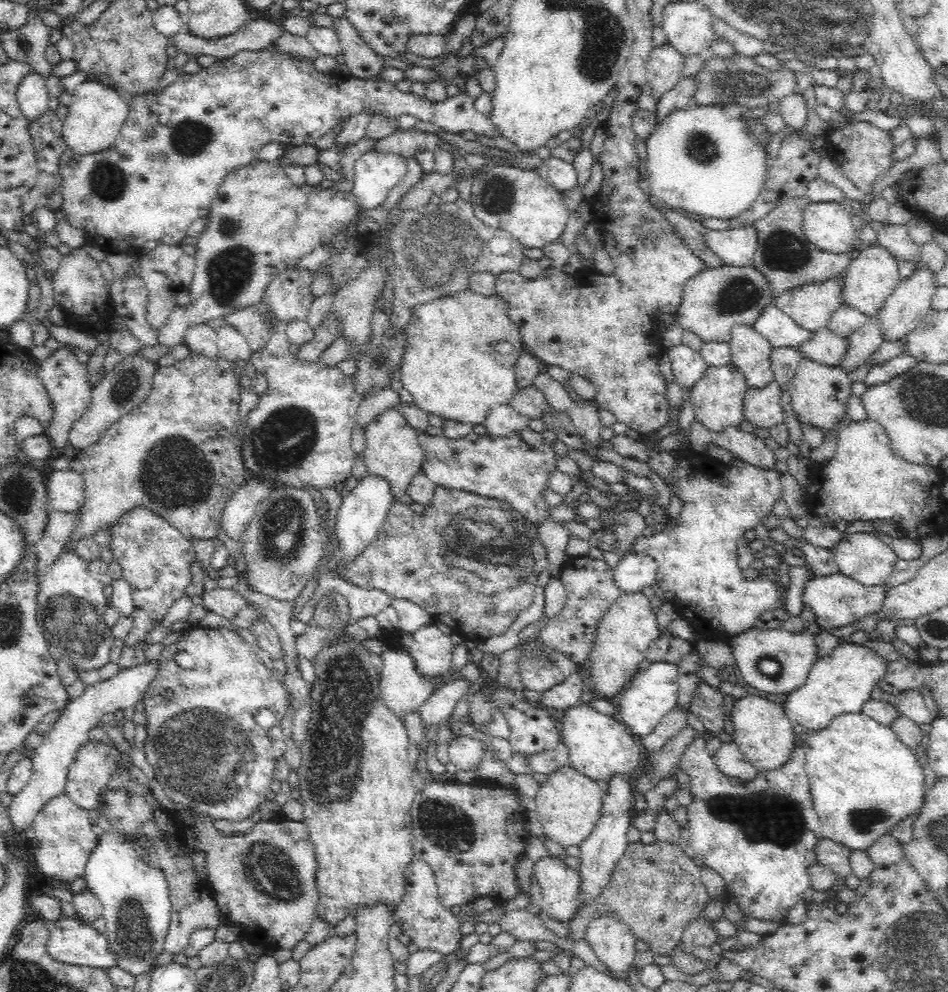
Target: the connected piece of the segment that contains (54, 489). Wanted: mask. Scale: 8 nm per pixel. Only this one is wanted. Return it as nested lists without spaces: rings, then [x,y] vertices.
[[[72,469],[52,471],[45,478],[49,505],[59,512],[77,512],[86,501],[85,481],[82,474]]]

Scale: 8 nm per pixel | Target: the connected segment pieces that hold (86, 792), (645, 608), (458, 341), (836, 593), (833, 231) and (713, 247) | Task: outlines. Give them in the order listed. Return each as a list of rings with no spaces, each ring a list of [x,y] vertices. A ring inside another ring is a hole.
[[[88,742],[78,750],[74,764],[70,766],[64,792],[86,811],[100,808],[100,799],[105,794],[116,759],[118,763],[124,762],[116,748]]]
[[[642,591],[623,592],[600,620],[590,652],[592,688],[597,696],[609,698],[620,693],[637,672],[637,666],[646,658],[650,644],[661,635],[658,614],[648,596]]]
[[[471,290],[468,292],[462,292],[458,296],[450,296],[450,298],[438,298],[430,304],[421,305],[420,308],[414,310],[414,316],[412,320],[405,326],[406,333],[408,333],[408,346],[406,346],[406,354],[404,354],[404,362],[402,362],[402,368],[400,368],[400,378],[405,390],[410,392],[415,401],[416,407],[422,412],[432,414],[432,416],[438,416],[443,421],[458,422],[460,424],[470,424],[478,426],[478,424],[486,424],[488,416],[490,416],[490,410],[494,406],[506,406],[509,405],[514,394],[518,390],[518,381],[516,380],[515,364],[522,350],[521,336],[518,327],[512,324],[508,320],[507,306],[505,302],[502,302],[495,294],[492,294],[490,298],[483,297],[478,293],[473,293]]]
[[[841,572],[834,575],[809,578],[802,588],[802,606],[811,612],[815,626],[826,630],[842,630],[850,624],[857,624],[866,616],[875,615],[883,608],[885,588],[882,585],[865,585]]]
[[[838,201],[808,203],[803,208],[803,233],[808,242],[817,246],[822,252],[842,254],[852,251],[855,244],[855,230],[851,215],[848,214],[850,206]]]
[[[753,226],[710,230],[703,236],[703,243],[720,265],[744,267],[753,264],[757,232]]]

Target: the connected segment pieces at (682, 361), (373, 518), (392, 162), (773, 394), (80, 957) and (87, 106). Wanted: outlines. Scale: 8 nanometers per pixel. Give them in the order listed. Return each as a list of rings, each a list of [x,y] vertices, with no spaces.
[[[681,342],[668,348],[672,362],[672,372],[680,386],[694,386],[700,380],[702,371],[707,367],[700,351]]]
[[[366,474],[364,478],[358,479],[358,484],[349,493],[344,494],[336,520],[336,536],[338,537],[340,549],[340,560],[350,562],[366,545],[371,544],[380,533],[385,524],[388,512],[392,511],[397,502],[397,496],[389,478],[379,474]]]
[[[367,152],[356,160],[354,165],[354,184],[351,193],[354,195],[354,202],[358,210],[372,212],[380,208],[390,194],[392,188],[396,188],[400,180],[404,178],[406,172],[406,159],[396,158],[391,154],[378,154],[377,152]]]
[[[776,379],[760,388],[748,386],[744,398],[744,418],[766,429],[782,422],[784,411],[780,405],[780,398],[783,389],[785,386]]]
[[[62,917],[53,922],[53,934],[49,937],[49,952],[51,956],[64,964],[77,965],[78,967],[91,967],[101,970],[111,970],[121,966],[121,958],[110,947],[106,933],[92,928],[88,922],[79,918]]]
[[[89,78],[74,88],[71,97],[62,131],[67,146],[78,153],[95,153],[108,148],[128,119],[129,104],[120,97],[118,90]]]

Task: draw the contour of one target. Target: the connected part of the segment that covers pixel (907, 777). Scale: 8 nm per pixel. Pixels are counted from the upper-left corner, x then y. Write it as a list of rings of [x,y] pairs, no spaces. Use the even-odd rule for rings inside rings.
[[[862,712],[838,715],[824,730],[808,733],[803,749],[813,809],[819,816],[824,838],[851,850],[865,850],[877,838],[889,834],[902,820],[919,814],[928,789],[924,768],[914,751],[896,737],[890,726],[882,725]]]

